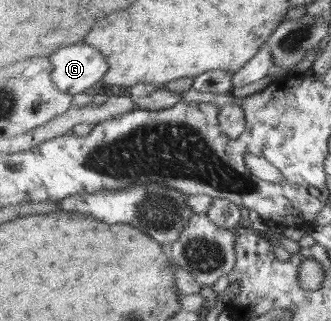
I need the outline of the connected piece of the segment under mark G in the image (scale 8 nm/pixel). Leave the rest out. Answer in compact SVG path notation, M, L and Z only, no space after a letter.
M74 44L52 56L52 79L60 90L70 94L100 90L102 78L110 70L106 55L94 46Z

